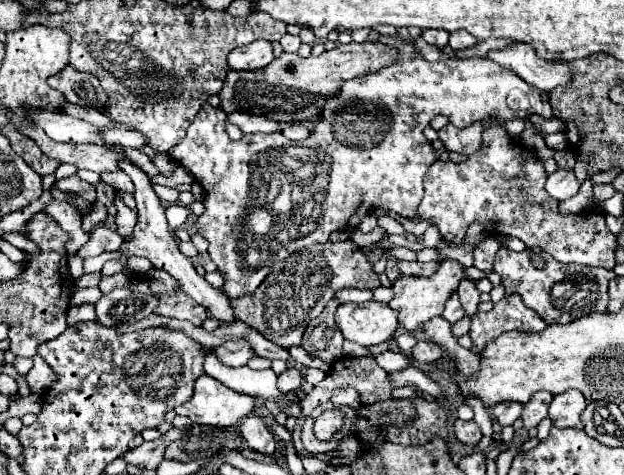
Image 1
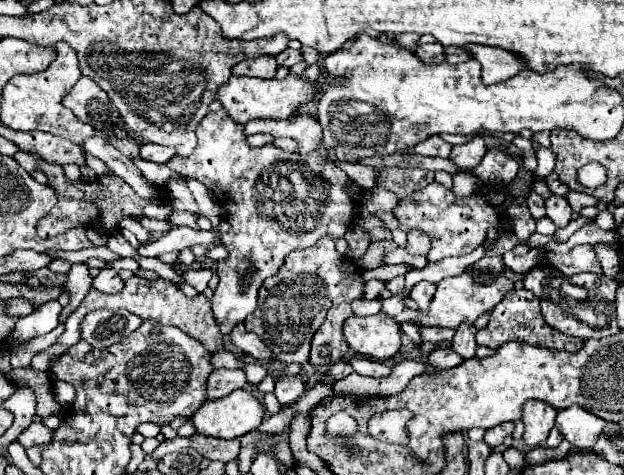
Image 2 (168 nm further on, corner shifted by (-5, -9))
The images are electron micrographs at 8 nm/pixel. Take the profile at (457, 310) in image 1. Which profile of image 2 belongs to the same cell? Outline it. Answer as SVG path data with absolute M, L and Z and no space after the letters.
M421 327L423 341L439 343L443 339L451 339L455 335L455 329L443 329L443 327Z

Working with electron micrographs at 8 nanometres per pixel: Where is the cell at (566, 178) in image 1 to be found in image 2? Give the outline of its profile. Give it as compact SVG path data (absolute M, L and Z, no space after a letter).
M551 195L547 201L545 201L545 209L547 209L547 217L553 219L553 223L557 227L565 227L571 219L571 205L565 197L559 197L559 195Z

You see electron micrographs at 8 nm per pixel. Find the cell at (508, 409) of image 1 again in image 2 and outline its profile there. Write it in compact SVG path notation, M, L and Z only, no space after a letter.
M513 421L495 425L493 429L489 429L489 431L485 433L485 443L487 443L489 447L499 447L499 445L503 445L505 437L513 435L513 429L515 429L515 423L513 423Z

